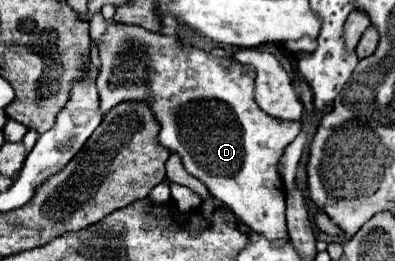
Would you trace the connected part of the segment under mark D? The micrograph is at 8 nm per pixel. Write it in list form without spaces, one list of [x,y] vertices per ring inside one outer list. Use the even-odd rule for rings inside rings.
[[[107,20],[105,44],[99,46],[99,56],[103,66],[95,84],[103,112],[109,112],[123,100],[147,100],[161,124],[159,142],[181,156],[183,166],[191,176],[197,176],[223,206],[231,208],[241,222],[245,222],[253,232],[265,236],[271,244],[289,240],[285,226],[283,182],[277,178],[275,164],[279,162],[285,146],[299,134],[299,122],[279,122],[265,114],[253,100],[255,80],[241,72],[239,62],[233,62],[233,66],[227,68],[203,50],[179,44],[175,36],[155,34],[141,26],[117,24],[113,20]]]

